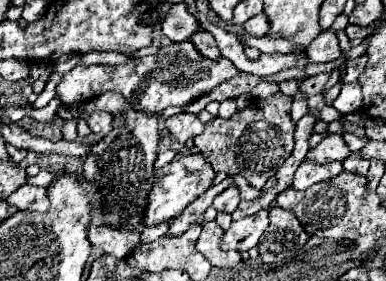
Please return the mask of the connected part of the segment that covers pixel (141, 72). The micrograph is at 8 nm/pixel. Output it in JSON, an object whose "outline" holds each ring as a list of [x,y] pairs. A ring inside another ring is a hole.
{"outline":[[[177,42],[163,46],[155,56],[145,56],[127,62],[125,66],[75,66],[57,86],[57,94],[65,106],[79,106],[107,90],[121,92],[137,112],[159,114],[169,106],[185,106],[191,100],[209,94],[217,84],[237,76],[239,70],[225,58],[213,62],[201,58],[195,46],[187,42]]]}

